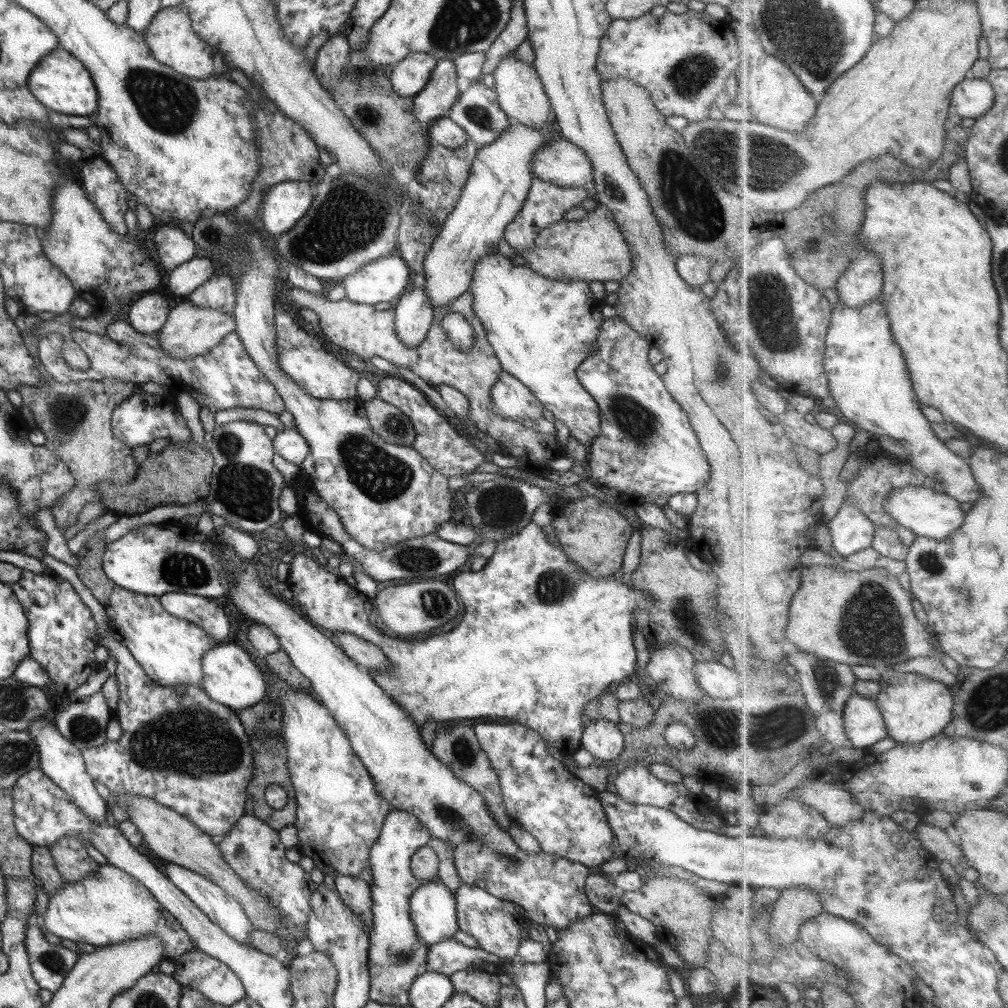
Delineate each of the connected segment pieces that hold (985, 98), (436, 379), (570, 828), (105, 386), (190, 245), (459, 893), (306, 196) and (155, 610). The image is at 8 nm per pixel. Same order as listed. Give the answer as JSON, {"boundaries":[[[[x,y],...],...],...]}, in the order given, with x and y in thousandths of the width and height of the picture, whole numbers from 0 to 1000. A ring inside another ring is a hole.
{"boundaries":[[[[962,75],[948,86],[945,93],[945,112],[969,119],[986,107],[988,99],[988,87],[981,77]]],[[[294,285],[287,287],[287,292],[292,302],[312,308],[317,315],[317,322],[322,333],[335,344],[355,351],[361,358],[366,358],[371,353],[377,353],[377,355],[381,355],[389,361],[409,367],[411,371],[417,373],[421,379],[429,384],[444,381],[444,383],[458,389],[461,394],[464,394],[465,412],[471,423],[493,437],[496,439],[496,444],[500,444],[499,449],[512,453],[512,456],[517,457],[518,463],[536,469],[544,468],[546,466],[543,463],[545,457],[559,452],[560,447],[558,447],[558,443],[552,436],[550,420],[543,418],[539,413],[534,416],[522,415],[518,418],[500,416],[490,408],[486,389],[490,380],[494,379],[495,370],[499,367],[496,358],[490,351],[488,342],[484,340],[481,324],[468,309],[468,291],[466,291],[466,288],[456,293],[448,301],[435,306],[426,331],[413,344],[403,344],[403,341],[395,336],[392,327],[391,303],[386,307],[375,308],[373,304],[353,302],[353,300],[347,300],[343,296],[336,299],[325,298],[322,292],[310,292],[310,290],[304,290],[304,288]],[[446,310],[454,310],[460,313],[469,324],[472,339],[470,339],[468,347],[457,348],[444,337],[444,333],[438,330],[437,317]]],[[[476,716],[469,724],[494,768],[504,811],[526,825],[538,844],[587,862],[608,851],[610,831],[592,790],[594,785],[569,770],[560,757],[546,749],[545,739],[530,724],[512,716]]],[[[121,376],[67,381],[50,377],[48,385],[45,381],[42,385],[26,381],[20,381],[16,385],[22,393],[24,403],[32,408],[36,425],[45,431],[44,441],[65,460],[73,472],[74,481],[71,486],[63,489],[52,501],[56,523],[65,526],[69,522],[75,522],[78,510],[85,499],[98,497],[103,504],[101,492],[95,488],[95,481],[99,477],[121,480],[127,479],[135,472],[138,462],[133,455],[132,446],[113,434],[110,413],[113,406],[136,389],[136,386],[137,382]]],[[[156,224],[153,240],[157,247],[157,263],[163,268],[175,267],[198,252],[190,235],[178,224]]],[[[462,876],[452,882],[451,892],[455,922],[468,928],[477,942],[498,952],[508,952],[516,936],[525,934],[524,908],[514,897],[492,891],[483,883]]],[[[290,180],[270,184],[259,207],[262,228],[273,235],[283,232],[310,205],[309,182]]],[[[114,581],[109,589],[105,611],[111,617],[115,635],[127,642],[147,674],[158,681],[197,681],[201,675],[200,652],[216,639],[198,621],[167,608],[156,591],[139,589]]]]}

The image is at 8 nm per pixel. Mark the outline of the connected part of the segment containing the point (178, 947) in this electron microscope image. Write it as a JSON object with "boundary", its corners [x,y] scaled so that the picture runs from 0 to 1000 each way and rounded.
{"boundary":[[[107,856],[81,869],[81,873],[65,876],[63,880],[56,882],[42,907],[42,919],[46,925],[60,932],[91,937],[95,940],[122,937],[141,928],[157,928],[163,938],[163,950],[171,952],[190,944],[188,939],[194,942],[181,917],[139,874]]]}

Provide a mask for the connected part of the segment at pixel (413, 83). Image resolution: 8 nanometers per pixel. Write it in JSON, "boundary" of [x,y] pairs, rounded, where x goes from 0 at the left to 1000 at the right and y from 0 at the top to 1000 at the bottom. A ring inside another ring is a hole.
{"boundary":[[[413,52],[391,63],[384,70],[391,91],[407,97],[419,91],[433,62],[433,57],[423,52]]]}

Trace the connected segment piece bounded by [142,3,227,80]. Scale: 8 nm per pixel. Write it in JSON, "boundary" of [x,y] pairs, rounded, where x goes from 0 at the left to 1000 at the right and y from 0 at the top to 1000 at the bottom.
{"boundary":[[[183,3],[169,8],[160,7],[159,12],[151,18],[151,24],[147,24],[146,30],[141,32],[145,46],[149,47],[151,56],[159,63],[172,67],[180,74],[194,77],[194,79],[225,72],[220,54],[203,43],[190,30],[190,21],[187,15],[187,7]]]}

